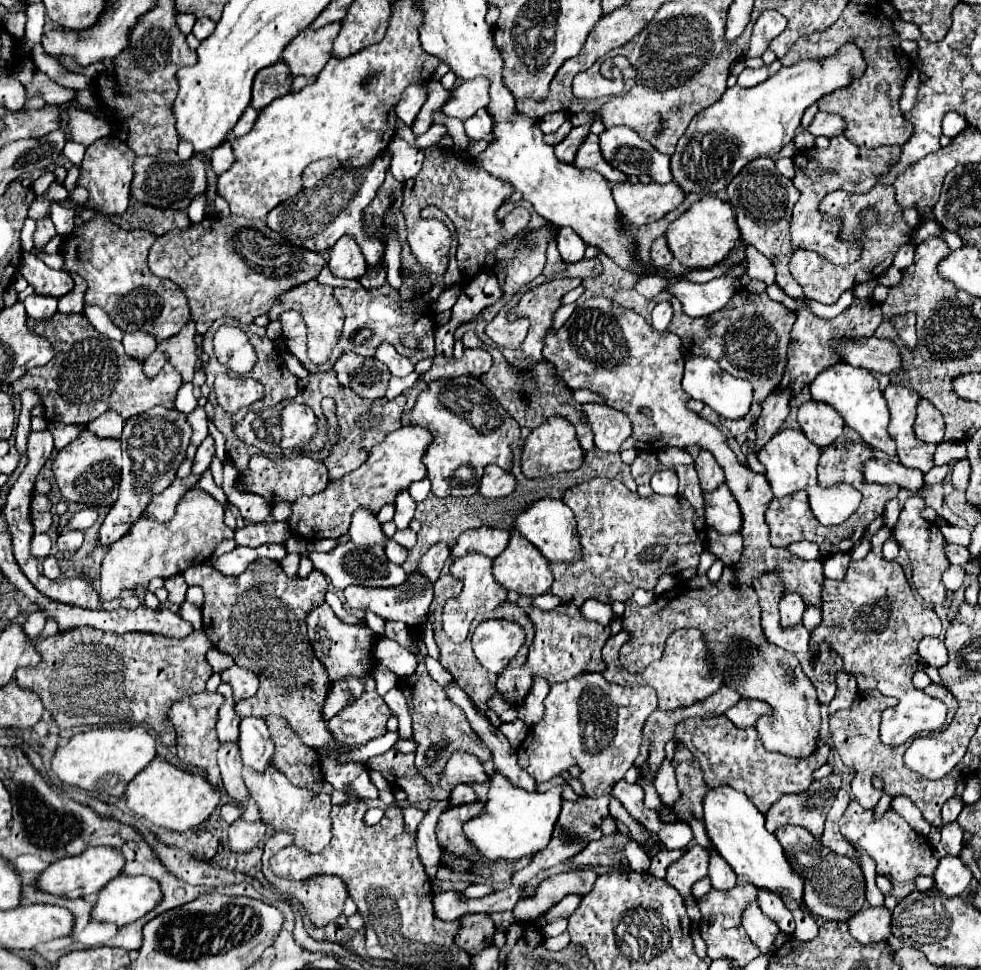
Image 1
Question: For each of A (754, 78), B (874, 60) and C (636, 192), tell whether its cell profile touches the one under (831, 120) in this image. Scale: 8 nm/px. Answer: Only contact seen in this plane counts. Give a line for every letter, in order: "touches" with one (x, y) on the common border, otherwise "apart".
A: apart
B: touches (837, 115)
C: apart

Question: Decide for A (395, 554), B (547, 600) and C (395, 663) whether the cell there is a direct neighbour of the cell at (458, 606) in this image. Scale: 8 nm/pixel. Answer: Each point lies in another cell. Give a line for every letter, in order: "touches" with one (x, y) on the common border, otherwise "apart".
A: apart
B: apart
C: apart

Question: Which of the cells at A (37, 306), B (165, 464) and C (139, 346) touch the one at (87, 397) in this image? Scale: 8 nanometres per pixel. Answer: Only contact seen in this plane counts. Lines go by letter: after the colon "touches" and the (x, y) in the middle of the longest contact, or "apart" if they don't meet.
A: touches (43, 320)
B: touches (149, 409)
C: touches (129, 355)

